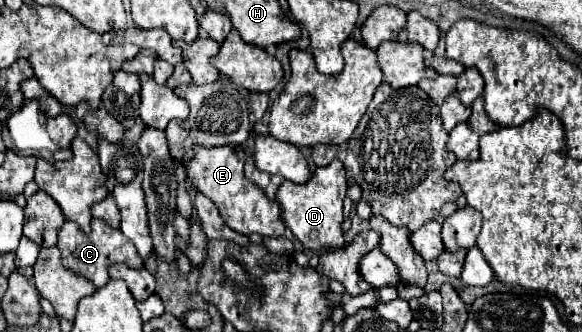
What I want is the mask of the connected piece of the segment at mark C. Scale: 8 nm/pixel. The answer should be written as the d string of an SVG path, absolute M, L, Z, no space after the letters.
M93 219L91 223L91 233L83 233L77 223L67 221L65 227L61 229L59 235L59 245L61 249L61 257L63 257L63 265L69 267L71 271L75 271L77 275L83 275L87 279L91 279L95 283L95 287L103 287L109 281L107 269L115 263L125 263L131 269L141 269L143 267L143 259L137 253L137 249L133 247L133 243L129 243L129 239L125 239L125 235L121 235L119 229L109 227L107 223L103 223L101 219Z

